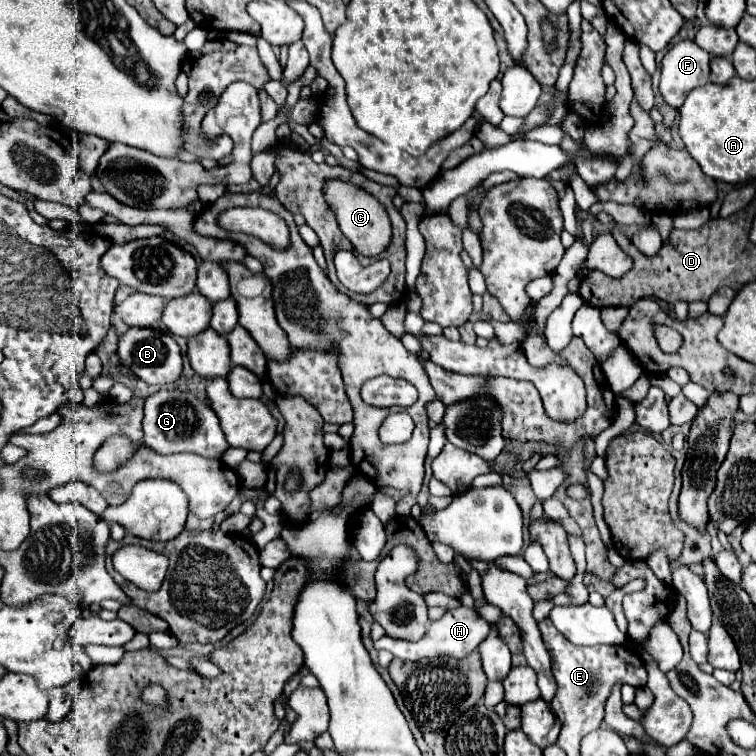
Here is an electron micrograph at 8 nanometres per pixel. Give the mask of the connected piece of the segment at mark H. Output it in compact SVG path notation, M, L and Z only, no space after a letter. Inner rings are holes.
M460 606L460 608L448 610L440 620L436 620L430 626L430 630L426 632L426 636L418 642L406 642L406 640L382 636L380 640L374 642L374 648L388 650L388 652L392 652L392 656L396 656L404 662L426 662L428 664L428 662L438 662L438 658L444 658L444 656L462 660L478 648L478 644L488 636L488 632L490 632L490 624L482 616L478 616L474 608Z

